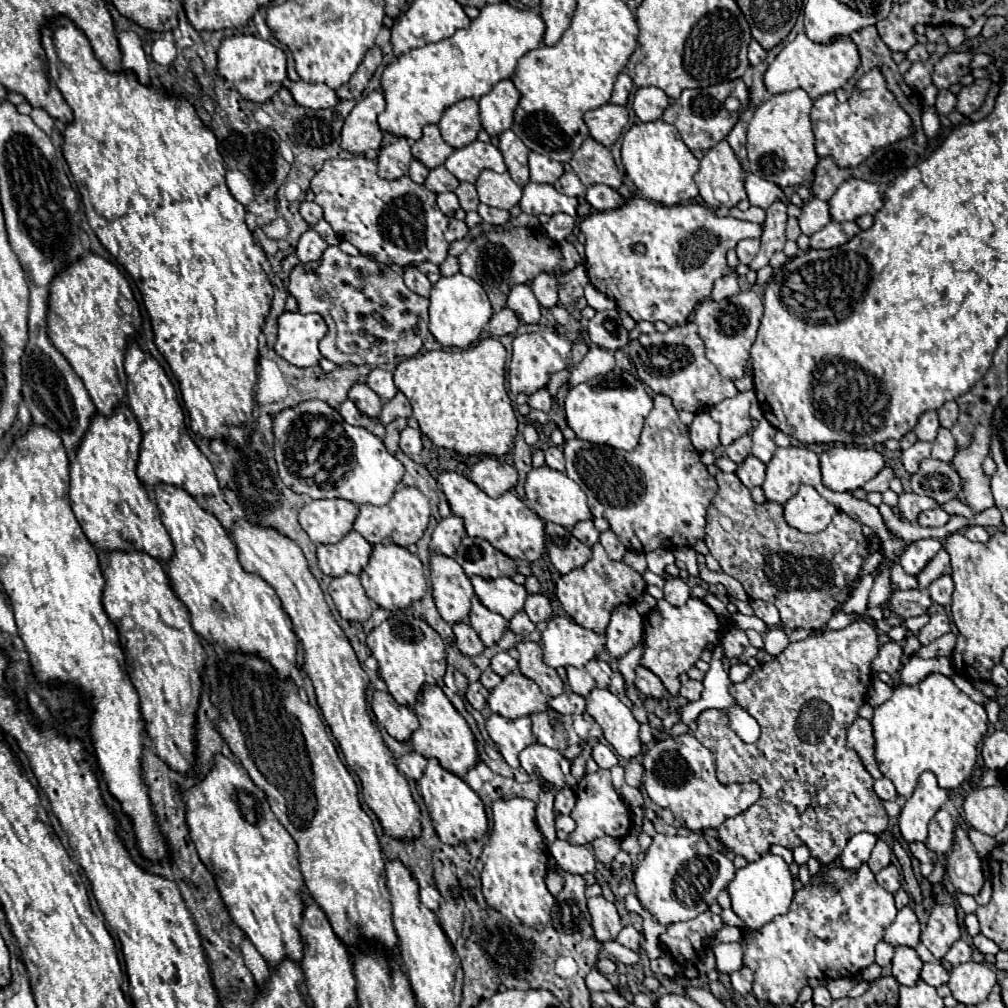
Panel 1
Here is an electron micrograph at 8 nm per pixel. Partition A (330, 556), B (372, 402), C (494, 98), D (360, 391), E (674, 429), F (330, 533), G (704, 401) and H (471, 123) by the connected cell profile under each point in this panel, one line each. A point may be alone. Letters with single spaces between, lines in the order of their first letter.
A
B D
C
E
F
G
H

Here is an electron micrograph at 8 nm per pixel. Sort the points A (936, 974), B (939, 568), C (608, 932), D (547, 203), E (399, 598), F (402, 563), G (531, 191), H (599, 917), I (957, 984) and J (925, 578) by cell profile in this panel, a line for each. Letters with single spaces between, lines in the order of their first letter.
A
B J
C H
D G
E F
I

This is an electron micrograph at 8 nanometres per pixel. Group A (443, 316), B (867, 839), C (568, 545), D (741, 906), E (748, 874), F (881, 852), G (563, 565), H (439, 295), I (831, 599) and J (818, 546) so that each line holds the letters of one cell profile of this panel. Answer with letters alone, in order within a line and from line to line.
A H
B
C G
D E
F
I J

